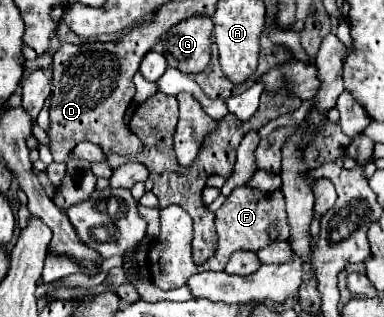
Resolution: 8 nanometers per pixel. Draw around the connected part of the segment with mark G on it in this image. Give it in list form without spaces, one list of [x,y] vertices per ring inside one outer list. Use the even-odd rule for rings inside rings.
[[[192,16],[172,26],[162,36],[162,52],[170,66],[184,74],[198,74],[210,62],[212,20],[208,16]]]

